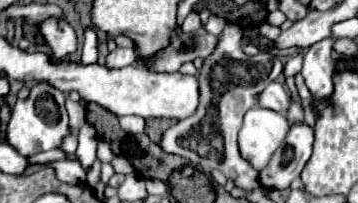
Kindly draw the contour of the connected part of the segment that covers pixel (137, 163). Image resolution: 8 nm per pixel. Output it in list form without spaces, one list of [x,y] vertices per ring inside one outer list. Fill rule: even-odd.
[[[88,103],[88,107],[86,107],[86,121],[96,127],[96,133],[98,133],[100,139],[104,139],[104,141],[110,143],[112,153],[130,159],[130,163],[134,165],[136,173],[138,173],[140,177],[144,177],[144,179],[168,181],[168,175],[170,175],[174,169],[180,169],[180,167],[184,165],[184,159],[182,159],[182,157],[164,153],[164,149],[162,149],[158,143],[150,141],[148,135],[128,135],[128,133],[124,133],[124,131],[118,127],[116,117],[114,117],[110,111],[106,111],[106,109],[102,109],[100,105],[96,105],[96,103]],[[98,123],[100,123],[100,131],[98,131]]]

